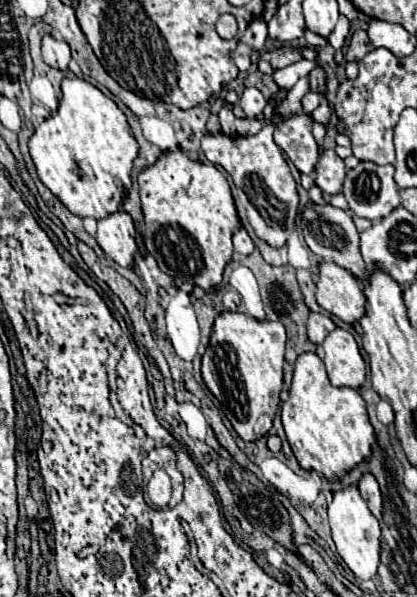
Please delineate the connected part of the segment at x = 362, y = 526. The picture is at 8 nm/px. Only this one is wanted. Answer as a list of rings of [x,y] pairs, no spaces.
[[[345,488],[341,492],[333,494],[333,502],[329,504],[329,524],[331,524],[331,536],[337,546],[339,556],[347,564],[347,568],[359,578],[359,580],[371,580],[377,576],[379,568],[379,552],[381,552],[381,530],[377,518],[369,512],[367,502],[363,502],[357,488]]]

